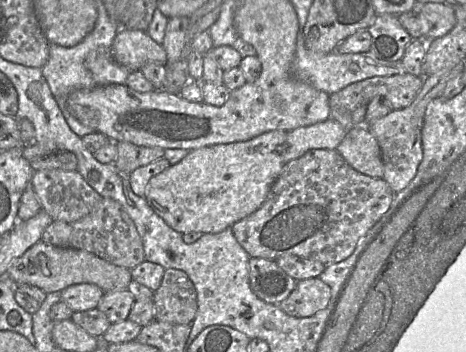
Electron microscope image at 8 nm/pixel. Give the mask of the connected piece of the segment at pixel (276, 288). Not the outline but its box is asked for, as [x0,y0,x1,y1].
[249,257,298,305]

